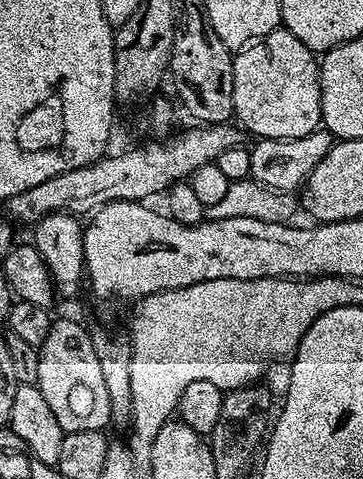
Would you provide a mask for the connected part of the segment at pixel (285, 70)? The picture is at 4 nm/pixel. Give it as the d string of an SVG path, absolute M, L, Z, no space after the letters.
M285 27L273 29L268 36L247 45L232 59L234 115L238 123L264 140L301 138L321 124L319 60Z

